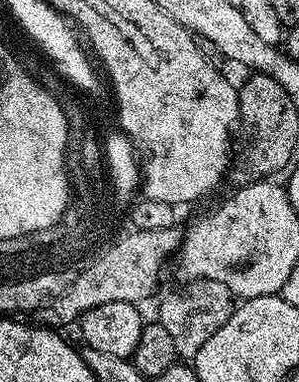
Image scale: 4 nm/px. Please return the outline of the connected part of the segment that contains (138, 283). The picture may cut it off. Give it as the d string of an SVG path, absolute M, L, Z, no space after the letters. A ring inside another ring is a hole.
M178 227L164 231L138 229L138 237L132 234L130 241L122 241L110 257L102 257L102 261L98 261L98 265L94 265L94 269L90 269L90 273L86 273L86 277L82 277L82 281L78 281L78 285L74 285L74 289L70 289L58 305L54 305L54 312L50 309L37 310L37 320L47 327L62 327L58 325L70 325L73 321L75 324L81 314L92 307L101 307L103 303L142 303L145 297L153 295L162 277L162 264L177 254L183 236L183 230Z

